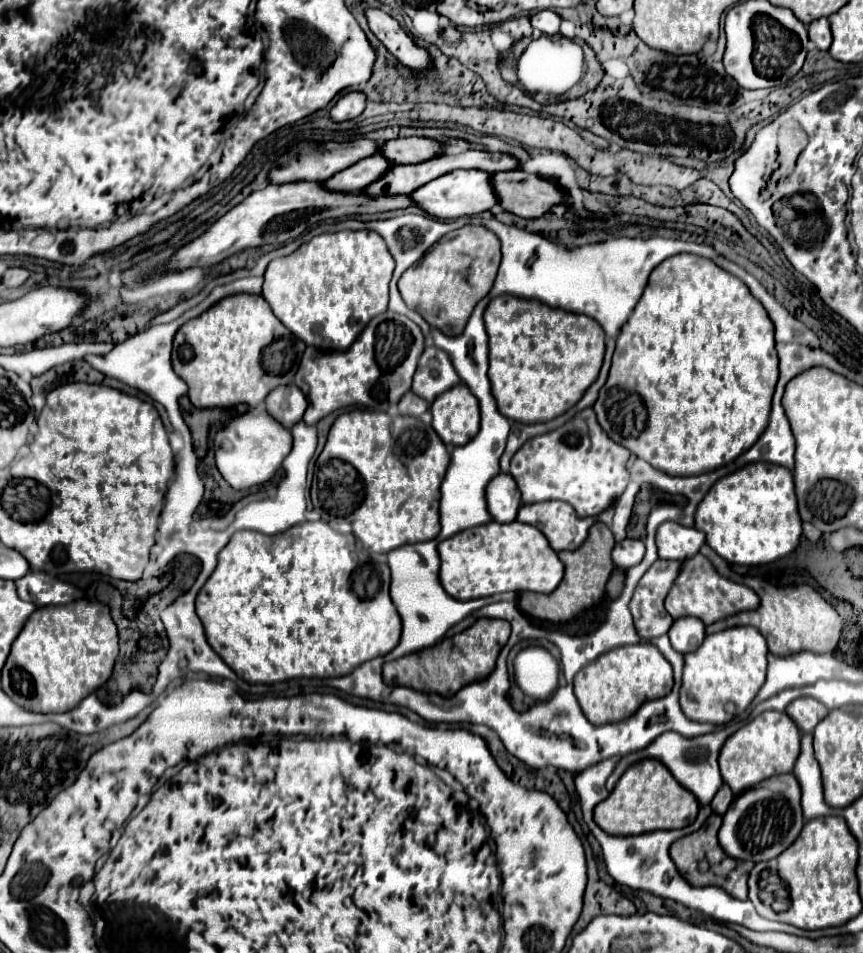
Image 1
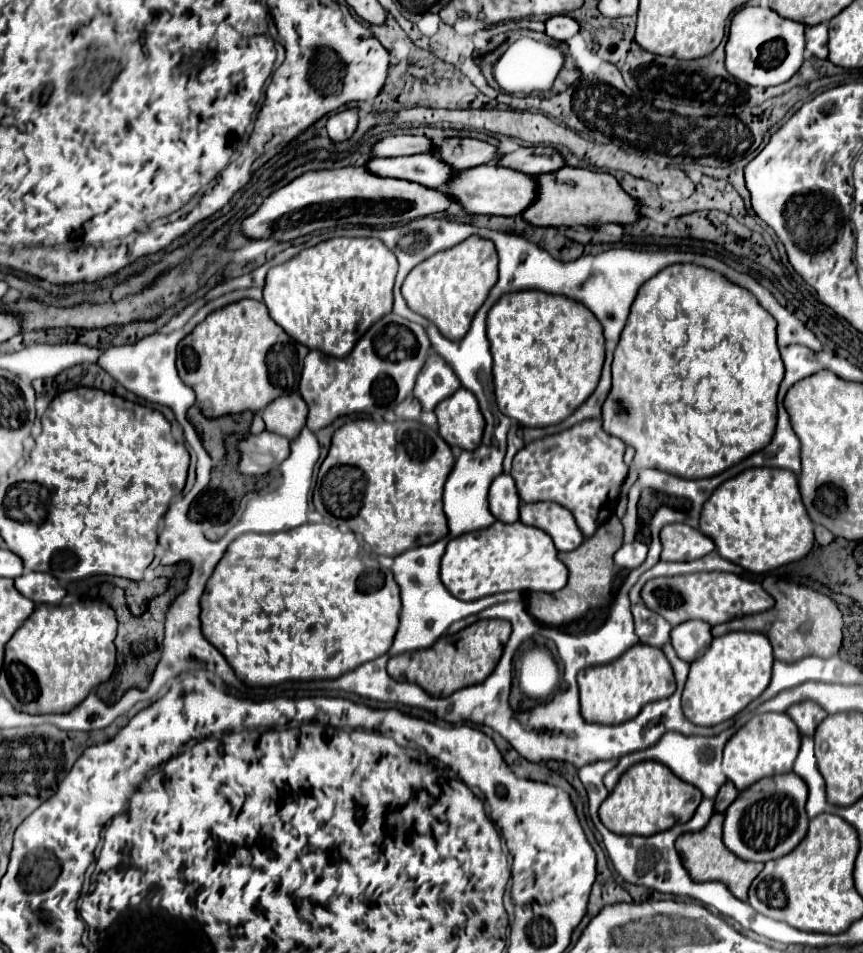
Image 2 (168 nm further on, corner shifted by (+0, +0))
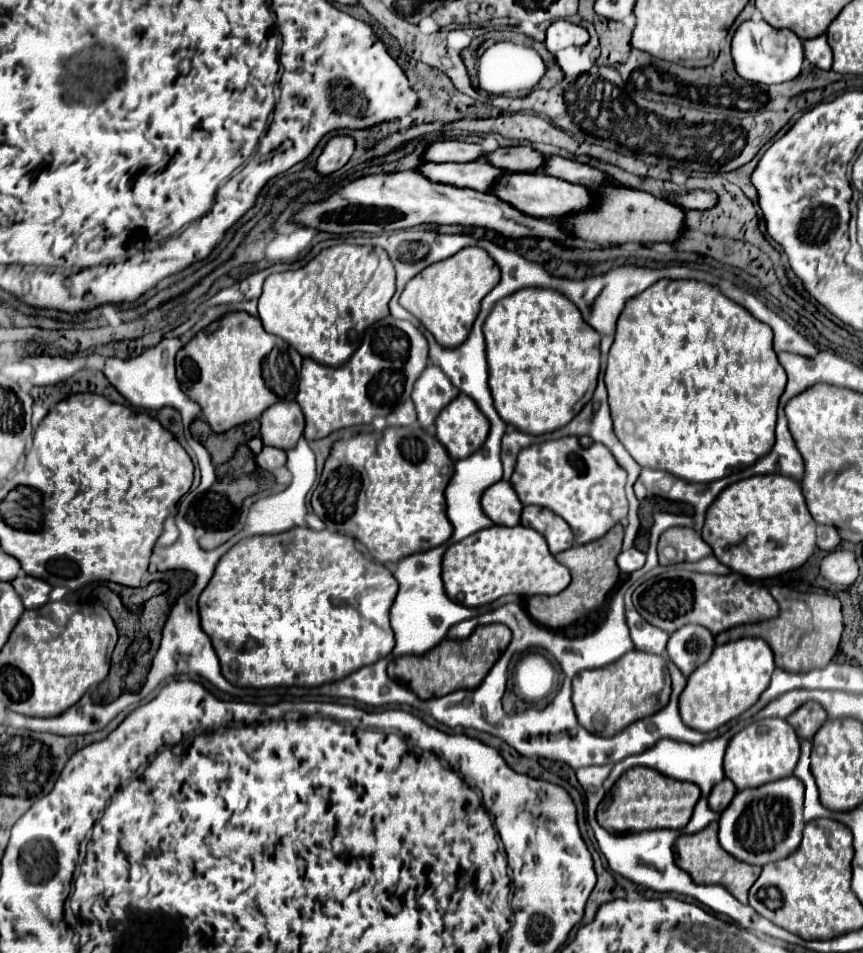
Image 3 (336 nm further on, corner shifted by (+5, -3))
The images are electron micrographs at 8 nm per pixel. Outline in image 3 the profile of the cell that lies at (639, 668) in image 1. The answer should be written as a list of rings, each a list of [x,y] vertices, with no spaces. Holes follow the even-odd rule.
[[[632,650],[610,666],[584,670],[572,680],[572,704],[578,722],[592,734],[614,736],[628,724],[646,718],[662,708],[662,692],[666,686],[666,660],[656,654]]]

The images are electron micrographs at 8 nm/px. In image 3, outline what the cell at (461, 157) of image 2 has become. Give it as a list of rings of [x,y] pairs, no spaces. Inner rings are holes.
[[[516,146],[486,152],[484,160],[496,168],[506,168],[506,172],[538,172],[542,168],[544,156],[530,146]]]

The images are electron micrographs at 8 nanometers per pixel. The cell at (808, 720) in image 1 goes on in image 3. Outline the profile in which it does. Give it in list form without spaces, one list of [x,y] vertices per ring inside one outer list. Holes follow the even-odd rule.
[[[806,702],[796,712],[792,712],[786,718],[786,722],[790,722],[794,726],[794,730],[798,732],[800,738],[810,740],[818,732],[818,728],[824,724],[826,718],[828,718],[826,710],[818,702]]]

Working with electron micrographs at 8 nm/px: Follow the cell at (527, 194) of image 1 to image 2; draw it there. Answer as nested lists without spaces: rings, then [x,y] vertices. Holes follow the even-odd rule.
[[[561,169],[559,173],[547,173],[539,177],[539,201],[523,213],[525,221],[539,227],[575,227],[587,225],[597,227],[605,223],[633,225],[639,219],[639,201],[623,191],[611,173],[591,169]]]

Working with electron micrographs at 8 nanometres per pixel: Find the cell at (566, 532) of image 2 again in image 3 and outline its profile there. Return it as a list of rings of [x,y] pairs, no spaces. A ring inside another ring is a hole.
[[[524,506],[520,524],[540,532],[546,538],[552,554],[564,552],[566,548],[572,546],[570,526],[560,516],[556,516],[552,510],[546,510],[540,506]]]

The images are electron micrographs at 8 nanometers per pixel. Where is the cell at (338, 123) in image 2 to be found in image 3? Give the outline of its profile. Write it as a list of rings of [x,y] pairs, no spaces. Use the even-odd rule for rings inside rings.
[[[332,136],[316,162],[316,170],[320,174],[330,174],[330,172],[342,168],[350,160],[354,146],[356,144],[350,136]]]

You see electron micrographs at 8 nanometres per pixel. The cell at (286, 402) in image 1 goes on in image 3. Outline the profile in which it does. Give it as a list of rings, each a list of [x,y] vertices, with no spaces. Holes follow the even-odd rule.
[[[296,402],[272,404],[260,418],[260,436],[266,446],[290,450],[304,432],[304,414]]]

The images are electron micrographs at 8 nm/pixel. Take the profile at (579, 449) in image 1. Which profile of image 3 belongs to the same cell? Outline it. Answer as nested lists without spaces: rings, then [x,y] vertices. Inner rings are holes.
[[[576,436],[524,448],[518,454],[510,482],[524,506],[544,506],[562,516],[570,524],[576,544],[586,544],[604,536],[628,514],[628,500],[624,494],[626,472],[616,464],[606,446],[592,444],[590,448],[582,448]]]

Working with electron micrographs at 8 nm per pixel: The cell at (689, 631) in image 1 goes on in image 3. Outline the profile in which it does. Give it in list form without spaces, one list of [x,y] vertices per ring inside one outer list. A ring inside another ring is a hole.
[[[688,624],[670,634],[666,652],[668,658],[682,670],[682,674],[688,676],[694,668],[710,658],[712,648],[714,636],[698,624]]]

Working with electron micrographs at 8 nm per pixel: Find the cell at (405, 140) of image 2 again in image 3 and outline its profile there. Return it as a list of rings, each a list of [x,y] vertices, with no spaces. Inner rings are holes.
[[[438,140],[432,142],[424,154],[424,162],[472,162],[482,158],[484,150],[478,144],[458,142],[458,140]]]

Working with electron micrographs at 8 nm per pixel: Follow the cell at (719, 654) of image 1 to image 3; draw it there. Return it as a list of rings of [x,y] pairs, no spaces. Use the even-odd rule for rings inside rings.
[[[762,638],[732,640],[714,648],[714,656],[702,668],[688,676],[688,684],[680,694],[680,716],[694,730],[710,732],[748,710],[768,688],[774,672],[770,646]]]

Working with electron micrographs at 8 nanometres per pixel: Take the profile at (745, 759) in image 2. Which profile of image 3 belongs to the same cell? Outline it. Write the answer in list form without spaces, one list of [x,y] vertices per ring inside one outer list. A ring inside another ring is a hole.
[[[764,718],[752,722],[730,740],[724,756],[724,774],[734,782],[738,790],[762,786],[766,782],[792,776],[798,756],[800,756],[800,740],[794,728],[782,718]]]

